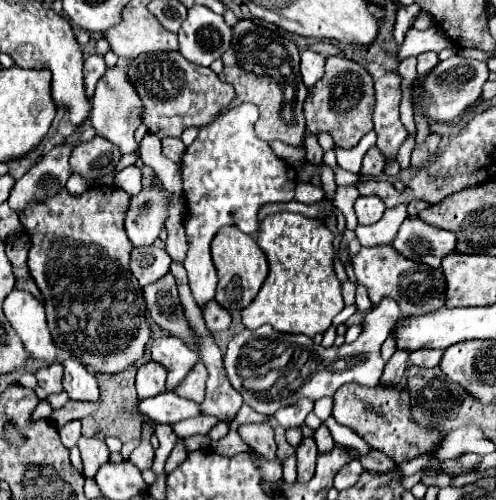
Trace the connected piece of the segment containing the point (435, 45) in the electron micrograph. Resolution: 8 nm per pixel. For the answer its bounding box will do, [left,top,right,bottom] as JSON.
[398,27,452,62]

